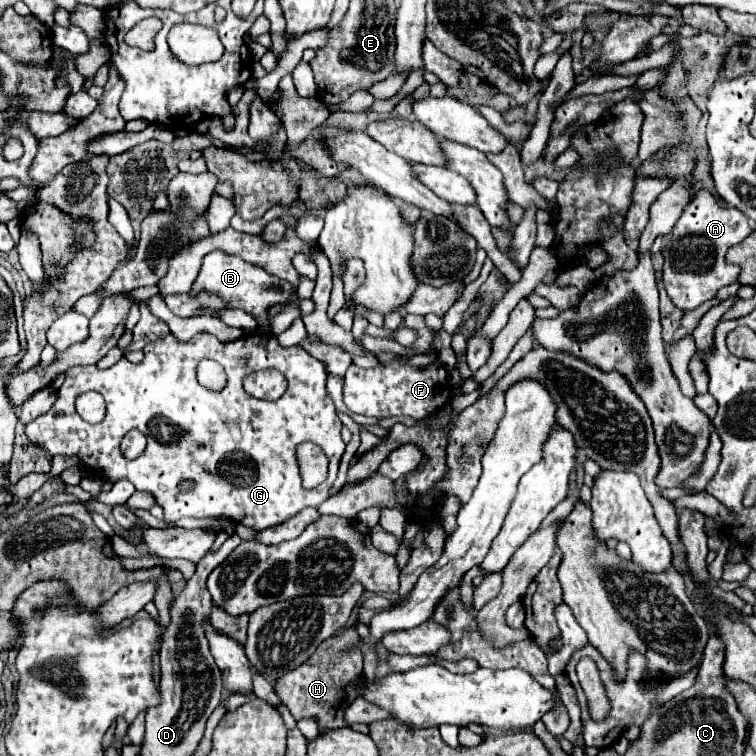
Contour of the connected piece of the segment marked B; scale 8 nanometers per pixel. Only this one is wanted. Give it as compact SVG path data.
M220 250L210 252L202 262L202 268L190 288L190 294L200 294L200 292L216 294L228 308L240 308L244 312L254 314L262 322L262 330L268 330L268 320L266 320L268 308L272 304L290 300L290 296L294 294L290 282L284 282L282 278L276 278L276 276L264 272L262 268L252 266L252 264L244 262L242 258L230 256Z

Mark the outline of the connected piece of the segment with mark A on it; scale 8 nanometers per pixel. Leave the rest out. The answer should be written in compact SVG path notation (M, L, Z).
M700 190L692 196L690 204L684 208L680 220L676 222L670 238L664 238L664 286L672 302L686 310L700 306L706 300L712 300L718 288L734 284L738 280L740 268L726 264L726 250L742 242L752 232L748 216L736 208L722 206L706 190Z

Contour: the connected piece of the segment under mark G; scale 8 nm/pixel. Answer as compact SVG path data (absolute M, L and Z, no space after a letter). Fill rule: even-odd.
M202 332L202 334L196 334L196 336L194 336L190 342L186 342L186 344L180 344L180 342L170 334L170 336L166 336L166 338L158 340L158 342L148 344L148 346L144 348L144 360L142 360L140 364L132 364L132 362L128 362L128 360L122 356L114 366L110 366L110 368L106 368L106 370L102 370L102 368L98 368L98 366L72 366L72 368L66 370L66 380L64 380L64 384L62 384L62 392L58 390L58 398L56 398L54 406L52 406L44 416L40 416L40 418L36 418L34 422L26 424L26 436L30 438L30 442L34 442L36 446L48 450L52 456L56 456L56 454L62 454L62 456L76 456L76 458L80 460L82 466L86 466L86 468L90 468L90 470L96 470L96 472L102 472L110 482L116 482L116 480L126 478L126 480L130 480L130 482L136 486L136 490L144 490L144 492L154 494L154 496L156 496L156 502L164 508L164 514L166 514L164 520L168 520L168 522L176 522L176 520L180 520L180 518L184 518L184 516L190 516L190 518L226 516L226 518L234 520L236 524L244 524L244 526L250 526L250 528L254 528L254 530L264 530L264 528L268 528L268 526L280 524L280 522L284 522L286 518L298 514L302 508L306 508L306 506L314 506L314 508L316 508L320 502L324 502L324 500L328 498L330 488L332 488L332 484L334 484L334 480L336 480L336 476L338 476L340 458L342 458L344 448L346 448L346 444L342 442L340 430L342 430L342 422L340 422L340 418L338 418L338 414L336 414L336 408L334 408L332 400L330 400L328 394L326 394L326 372L324 372L322 362L316 360L316 358L312 358L300 344L298 344L298 346L284 348L284 346L278 344L278 338L276 338L274 334L260 334L260 332L242 336L242 338L234 340L234 342L220 342L216 336L204 334L204 332ZM204 358L210 358L210 360L220 362L220 364L224 366L226 374L228 374L228 384L226 384L220 392L208 390L208 388L202 386L202 384L198 382L198 378L196 378L196 368L198 368L198 364L200 364ZM256 370L278 370L278 372L282 372L282 374L286 376L286 380L288 380L288 390L284 392L284 396L278 398L278 400L274 400L274 402L266 402L266 400L258 400L258 398L246 394L246 390L242 388L242 380L244 380L248 374L256 372ZM88 390L100 392L100 394L104 396L104 400L106 400L106 418L104 418L100 424L88 424L88 422L82 420L82 418L76 414L76 410L74 410L74 400L76 400L76 396L80 396L82 392L88 392ZM132 428L140 430L140 432L148 438L148 446L146 446L144 454L138 456L136 460L124 458L122 452L120 452L120 442L122 442L124 434L128 434ZM302 442L314 442L314 444L318 444L318 446L326 452L328 460L330 460L328 478L326 478L320 486L310 488L310 490L302 486L302 474L300 474L300 466L298 466L298 460L296 460L296 446L302 444ZM184 478L190 478L190 480L196 482L194 490L190 490L190 492L180 492L180 490L178 490L178 482L184 480Z

